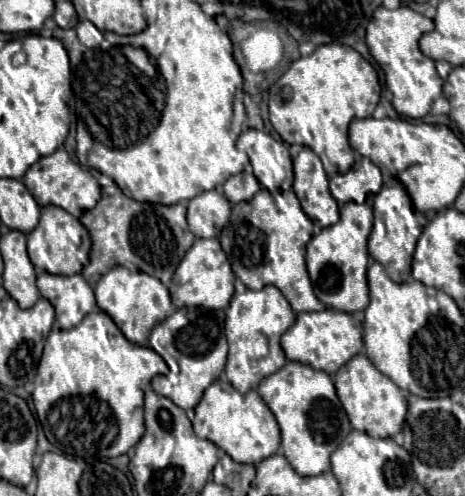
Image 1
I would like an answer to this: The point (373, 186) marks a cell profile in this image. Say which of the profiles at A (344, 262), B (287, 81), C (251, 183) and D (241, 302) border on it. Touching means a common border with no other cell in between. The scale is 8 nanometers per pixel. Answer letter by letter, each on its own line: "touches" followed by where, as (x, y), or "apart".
A: touches (354, 202)
B: touches (346, 171)
C: apart
D: apart

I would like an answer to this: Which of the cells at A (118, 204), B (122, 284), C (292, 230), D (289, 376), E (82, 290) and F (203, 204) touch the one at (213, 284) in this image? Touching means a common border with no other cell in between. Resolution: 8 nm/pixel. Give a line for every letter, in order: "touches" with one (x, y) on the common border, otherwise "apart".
A: touches (180, 261)
B: touches (171, 298)
C: touches (228, 259)
D: apart
E: apart
F: touches (208, 237)

